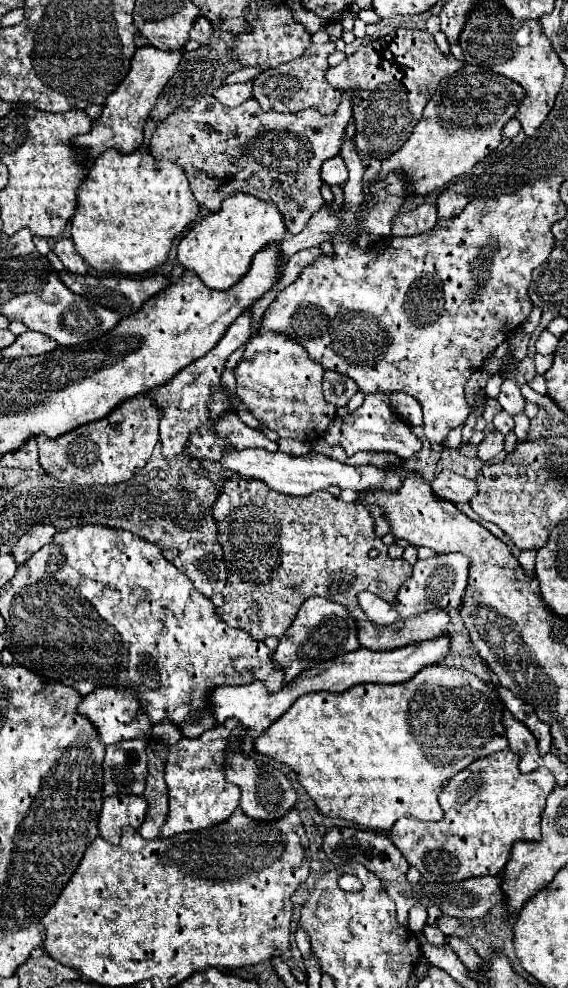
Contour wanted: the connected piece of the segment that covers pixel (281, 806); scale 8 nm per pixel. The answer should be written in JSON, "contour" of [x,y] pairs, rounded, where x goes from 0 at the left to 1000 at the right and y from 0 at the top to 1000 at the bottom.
{"contour":[[[396,759],[396,787],[400,787],[400,791],[421,796],[421,800],[424,800],[421,818],[442,830],[484,832],[484,830],[498,828],[523,812],[523,804],[512,798],[509,787],[502,783],[495,783],[474,771],[463,771],[456,767],[438,767],[424,759]]]}

